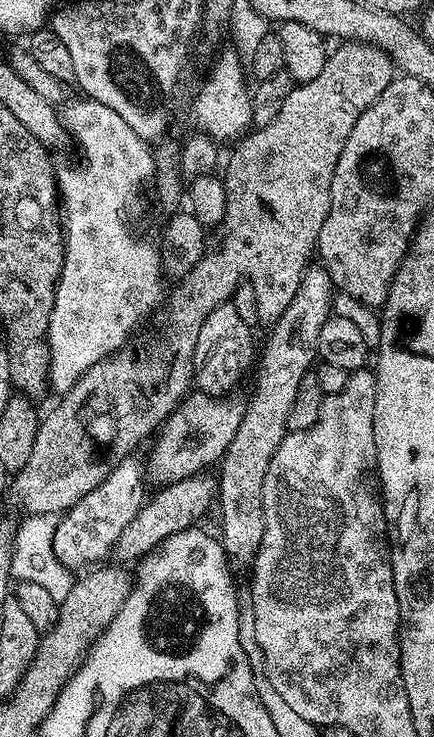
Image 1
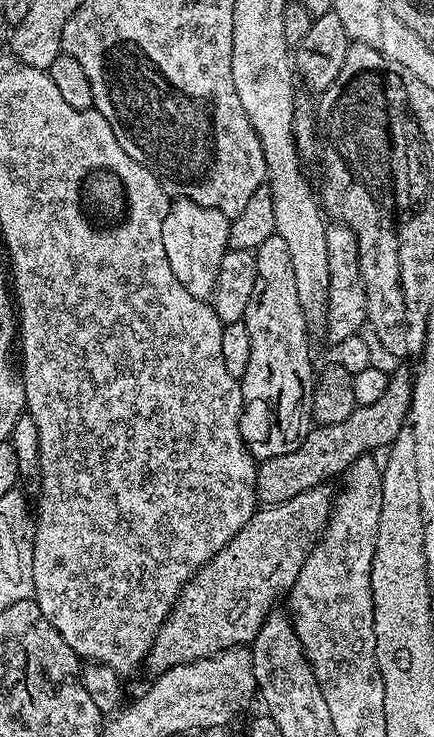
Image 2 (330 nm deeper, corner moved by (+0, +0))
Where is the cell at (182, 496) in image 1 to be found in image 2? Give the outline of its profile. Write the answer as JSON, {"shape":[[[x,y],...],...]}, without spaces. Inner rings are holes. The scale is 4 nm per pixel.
{"shape":[[[274,234],[254,251],[254,294],[250,294],[243,318],[246,330],[250,330],[250,362],[246,366],[246,374],[239,377],[244,399],[240,433],[250,454],[261,461],[298,450],[298,446],[302,446],[302,438],[312,431],[314,421],[310,385],[314,380],[314,367],[308,357],[310,325],[298,302],[290,249],[283,238]]]}

